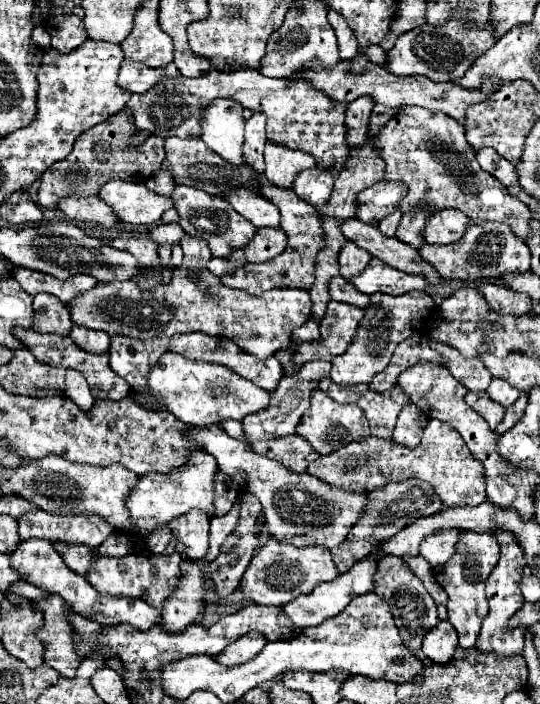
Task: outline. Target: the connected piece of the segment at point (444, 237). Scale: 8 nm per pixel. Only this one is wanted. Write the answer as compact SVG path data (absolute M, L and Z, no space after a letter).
M440 210L428 220L424 240L428 244L452 244L460 240L460 234L464 234L468 224L470 218L460 214L460 210Z

